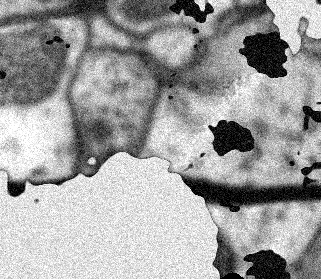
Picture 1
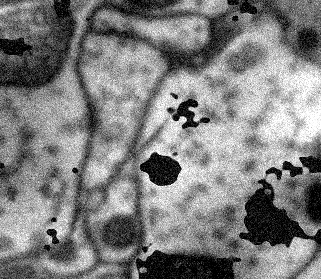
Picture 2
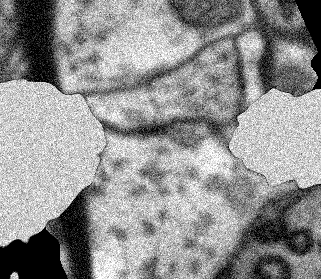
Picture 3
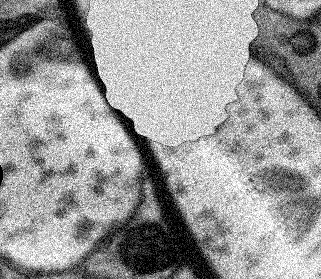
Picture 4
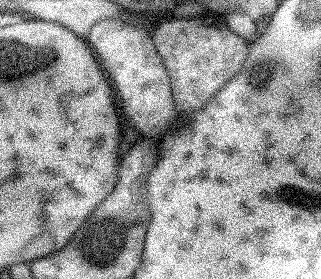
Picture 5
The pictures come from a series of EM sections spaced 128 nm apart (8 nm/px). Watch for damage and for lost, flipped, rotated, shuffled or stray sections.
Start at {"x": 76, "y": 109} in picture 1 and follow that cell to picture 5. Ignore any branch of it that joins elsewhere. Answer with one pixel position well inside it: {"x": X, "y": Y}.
{"x": 128, "y": 54}

